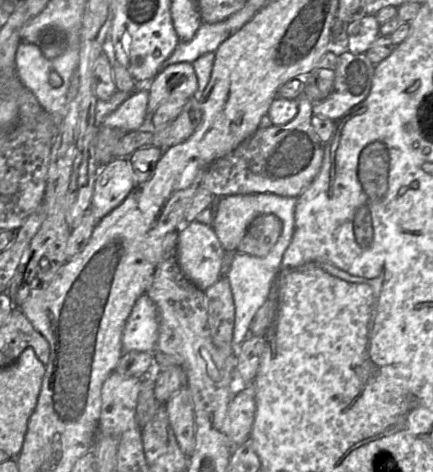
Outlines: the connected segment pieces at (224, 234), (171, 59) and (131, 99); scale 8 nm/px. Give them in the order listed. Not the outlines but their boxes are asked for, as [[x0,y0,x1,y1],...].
[[212,194,258,252],[163,21,233,68],[103,87,148,133]]

